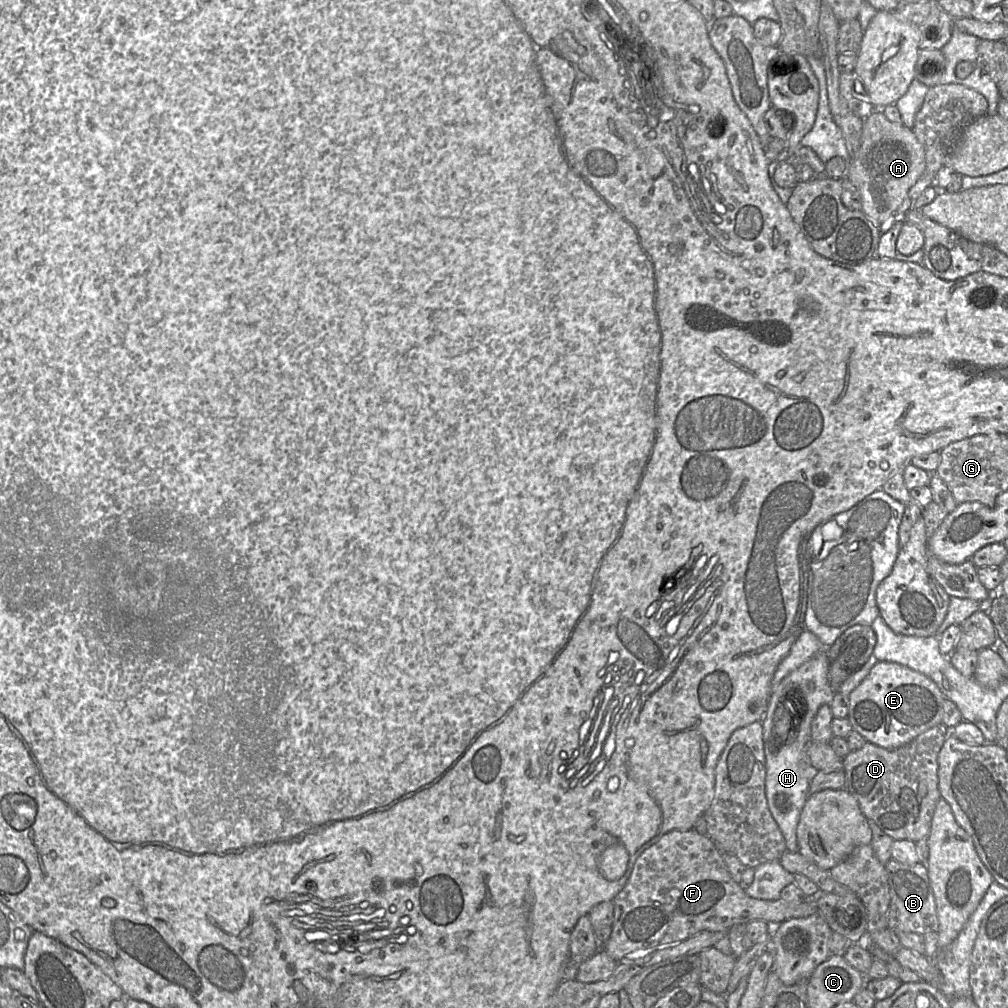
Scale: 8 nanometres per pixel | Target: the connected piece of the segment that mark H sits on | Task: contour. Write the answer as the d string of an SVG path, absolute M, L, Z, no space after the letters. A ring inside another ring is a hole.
M821 650L821 651L820 651L820 652L818 652L818 653L817 653L817 654L816 654L816 655L814 655L814 656L813 656L813 657L811 657L811 658L810 658L810 659L809 659L809 660L807 660L807 661L806 661L806 662L805 662L805 663L803 663L803 664L802 664L802 665L801 665L801 666L800 666L800 667L798 667L798 668L797 668L797 669L795 669L795 670L794 670L794 671L792 671L792 672L791 672L791 673L790 673L790 674L788 674L788 675L787 675L787 676L786 676L786 677L784 677L784 678L783 678L783 679L782 679L782 680L781 680L781 682L780 682L780 683L779 683L779 685L778 685L778 686L777 686L777 687L776 687L776 688L775 688L775 689L774 689L774 690L773 690L773 691L772 691L772 693L771 693L771 696L770 696L770 700L769 700L769 703L768 703L768 707L767 707L767 710L766 710L766 712L765 712L765 715L764 715L764 716L763 716L763 718L762 718L762 720L761 720L761 723L762 723L762 729L763 729L763 743L764 743L764 752L765 752L765 761L766 761L766 778L765 778L765 791L766 791L766 798L767 798L767 802L768 802L768 805L769 805L769 809L770 809L770 812L771 812L771 814L772 814L772 816L773 816L773 818L774 818L774 819L775 819L775 821L776 821L776 823L777 823L777 824L778 824L778 827L779 827L779 829L780 829L780 830L781 830L781 832L782 832L782 834L783 834L783 837L784 837L784 839L785 839L785 843L786 843L786 848L787 848L787 850L788 850L788 851L790 851L790 852L798 852L798 844L797 844L797 825L798 825L798 822L799 822L799 819L800 819L800 814L801 814L801 811L802 811L802 809L803 809L803 806L804 806L804 804L805 804L805 802L806 802L806 800L807 800L807 798L808 798L808 797L809 797L809 786L810 786L810 782L811 782L811 780L812 780L812 779L813 779L813 777L814 777L814 776L815 776L815 775L816 775L816 772L818 772L818 771L817 771L817 770L816 770L816 769L815 769L815 768L814 768L814 767L813 767L813 766L812 766L812 765L811 765L811 762L810 762L810 760L809 760L809 759L808 759L808 756L807 756L807 751L806 751L806 748L807 748L807 745L808 745L808 743L809 743L809 741L811 741L811 740L812 740L812 739L811 739L811 724L812 724L812 721L813 721L813 719L814 719L814 718L815 718L815 716L816 716L816 714L817 714L817 711L818 711L818 709L819 709L819 708L820 708L820 707L821 707L821 706L822 706L822 705L831 705L831 702L832 702L832 700L833 700L833 699L834 699L834 696L835 696L835 694L836 694L836 692L835 692L835 691L834 691L834 690L833 690L833 689L832 689L832 688L831 688L831 687L830 687L830 685L829 685L829 682L828 682L828 668L829 668L829 660L828 660L828 656L827 656L827 653L826 653L826 650ZM807 682L813 682L813 683L814 683L814 689L807 689L807 687L806 687L806 683L807 683ZM796 689L798 689L798 693L799 693L799 691L800 691L800 693L801 693L801 695L802 695L802 696L803 696L803 697L804 697L804 699L805 699L805 711L804 711L804 716L802 716L802 719L801 719L801 720L800 720L800 721L799 721L799 726L800 726L800 727L802 727L802 733L801 733L801 735L800 735L800 736L799 736L799 739L798 739L798 740L794 740L794 739L789 739L789 738L785 738L785 724L787 724L787 723L788 723L788 724L789 724L789 725L795 725L795 724L796 724L796 725L797 725L797 724L798 724L798 707L795 707L795 701L793 701L793 692L795 692L795 690L796 690Z

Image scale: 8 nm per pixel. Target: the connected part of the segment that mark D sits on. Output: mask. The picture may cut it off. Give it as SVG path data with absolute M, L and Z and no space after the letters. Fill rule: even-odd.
M943 723L921 733L911 742L896 748L886 749L870 742L850 753L843 759L846 777L845 788L858 802L860 810L868 821L873 821L884 833L894 840L918 842L928 837L936 805L941 798L938 779L938 756L945 741L950 736L950 729ZM904 788L911 789L919 803L918 812L910 812L900 804L900 794Z

